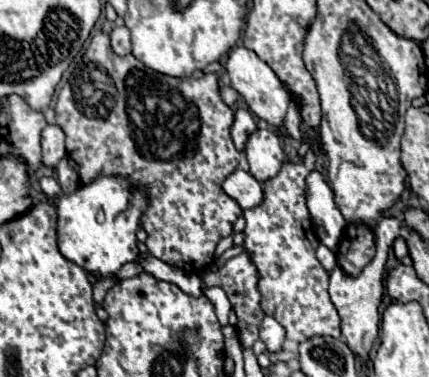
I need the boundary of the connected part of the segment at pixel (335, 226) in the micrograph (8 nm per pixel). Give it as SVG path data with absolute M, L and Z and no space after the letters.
M316 169L310 171L306 177L306 207L314 221L320 243L326 245L332 253L338 253L346 221L336 207L332 187L324 181L324 175L318 173Z

